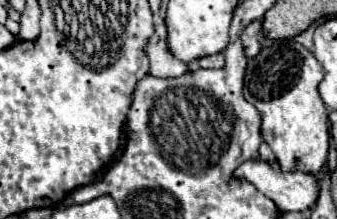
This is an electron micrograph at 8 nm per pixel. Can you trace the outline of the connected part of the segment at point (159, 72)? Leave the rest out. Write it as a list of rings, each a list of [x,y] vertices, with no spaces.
[[[160,25],[154,29],[146,45],[146,55],[150,59],[150,75],[154,77],[180,77],[188,73],[188,65],[172,57],[166,45],[166,33],[160,33]]]

